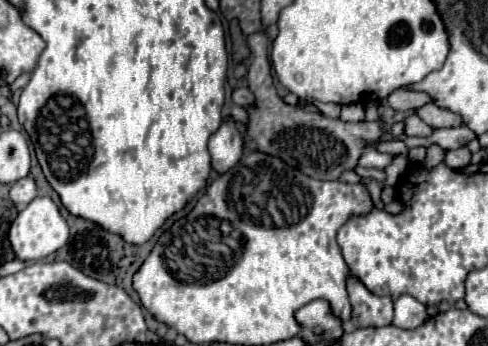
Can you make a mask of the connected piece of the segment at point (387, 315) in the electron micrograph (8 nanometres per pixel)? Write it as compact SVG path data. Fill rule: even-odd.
M347 278L347 294L351 302L351 326L369 328L369 326L389 326L393 322L393 302L389 296L371 294L361 280Z

